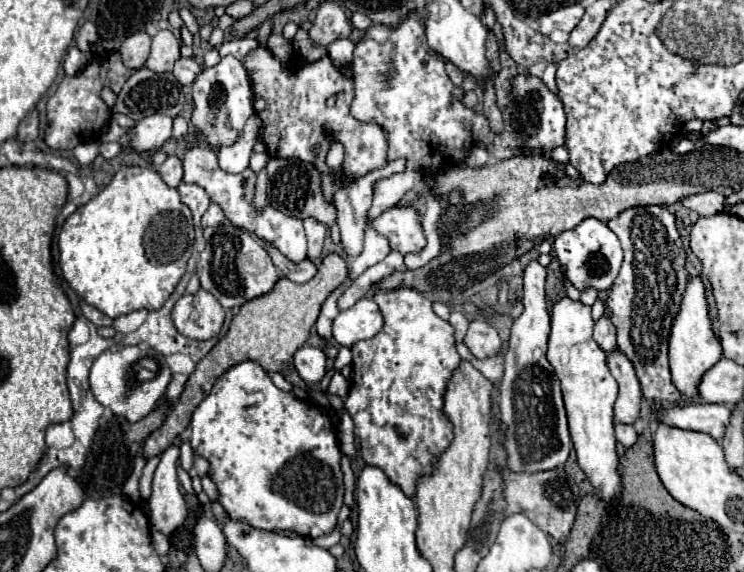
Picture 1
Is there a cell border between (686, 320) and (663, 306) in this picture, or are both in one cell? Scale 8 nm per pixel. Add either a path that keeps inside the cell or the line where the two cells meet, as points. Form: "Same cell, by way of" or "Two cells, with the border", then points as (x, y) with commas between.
Two cells, with the border (683, 399), (679, 390), (671, 381), (668, 352), (671, 327), (681, 308), (686, 284), (690, 279)

